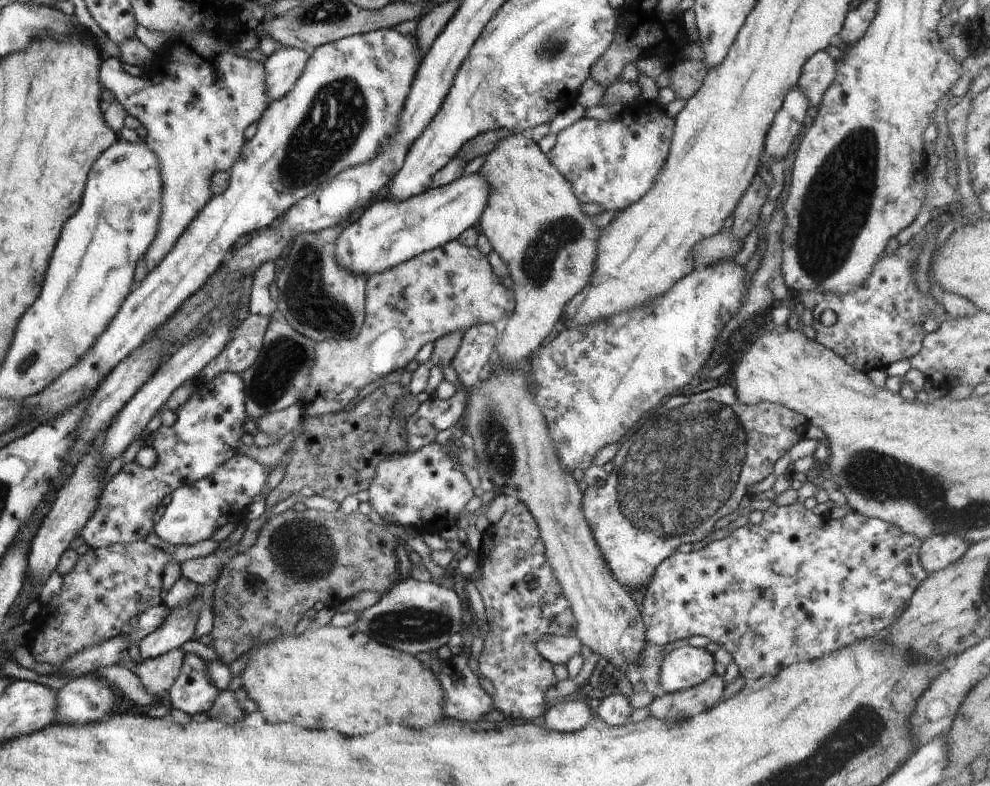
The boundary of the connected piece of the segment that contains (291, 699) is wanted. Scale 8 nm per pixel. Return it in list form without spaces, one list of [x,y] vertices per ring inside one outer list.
[[[327,623],[307,629],[302,634],[286,634],[266,646],[258,646],[251,650],[241,677],[245,681],[242,687],[248,698],[258,704],[258,710],[268,722],[292,722],[302,728],[332,728],[344,736],[370,732],[380,722],[388,722],[388,716],[390,722],[424,728],[440,722],[444,712],[444,690],[428,664],[424,665],[415,655],[372,640],[353,625],[336,628]]]

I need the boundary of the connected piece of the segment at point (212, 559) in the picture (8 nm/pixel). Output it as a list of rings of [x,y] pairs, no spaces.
[[[226,547],[222,550],[217,550],[210,556],[205,556],[197,559],[188,559],[180,563],[181,576],[188,578],[198,585],[214,582],[222,570],[222,564],[227,556]]]

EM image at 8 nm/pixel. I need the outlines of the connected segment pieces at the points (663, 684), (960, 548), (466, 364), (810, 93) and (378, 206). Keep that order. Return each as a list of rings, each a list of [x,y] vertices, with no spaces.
[[[682,646],[674,649],[662,660],[660,664],[660,693],[680,692],[692,688],[701,682],[706,682],[714,674],[715,659],[706,648]]]
[[[935,535],[926,538],[919,549],[919,558],[926,572],[937,572],[956,563],[970,544],[957,535]]]
[[[476,324],[466,329],[461,345],[450,362],[464,388],[478,382],[496,342],[498,332],[492,324]]]
[[[818,51],[804,63],[796,88],[804,92],[810,106],[819,106],[835,76],[835,60],[826,51]]]
[[[478,173],[462,175],[440,188],[426,189],[406,200],[383,197],[371,201],[356,217],[344,225],[336,241],[336,262],[354,274],[368,277],[386,272],[423,252],[444,246],[474,224],[478,224],[488,202],[488,184]]]

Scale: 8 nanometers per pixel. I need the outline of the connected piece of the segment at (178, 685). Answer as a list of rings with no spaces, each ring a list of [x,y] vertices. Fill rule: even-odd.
[[[186,653],[174,686],[170,689],[171,708],[194,715],[212,708],[219,690],[206,672],[206,664],[199,654]]]

